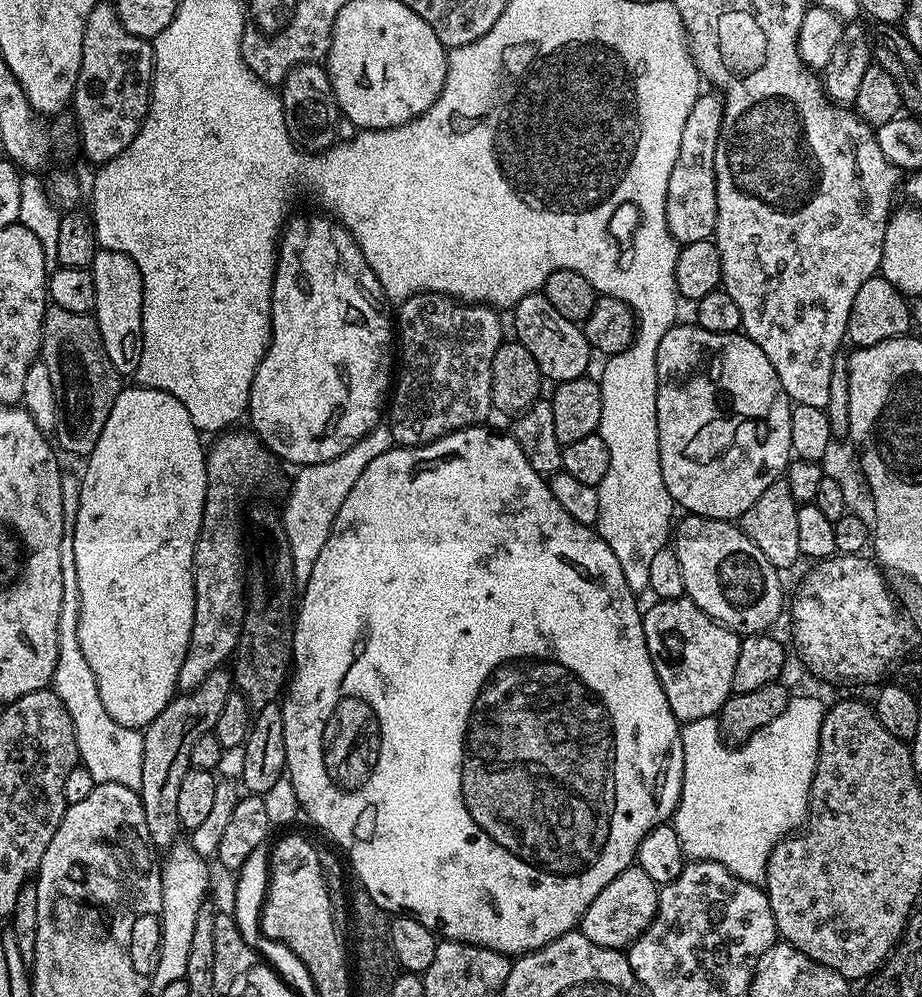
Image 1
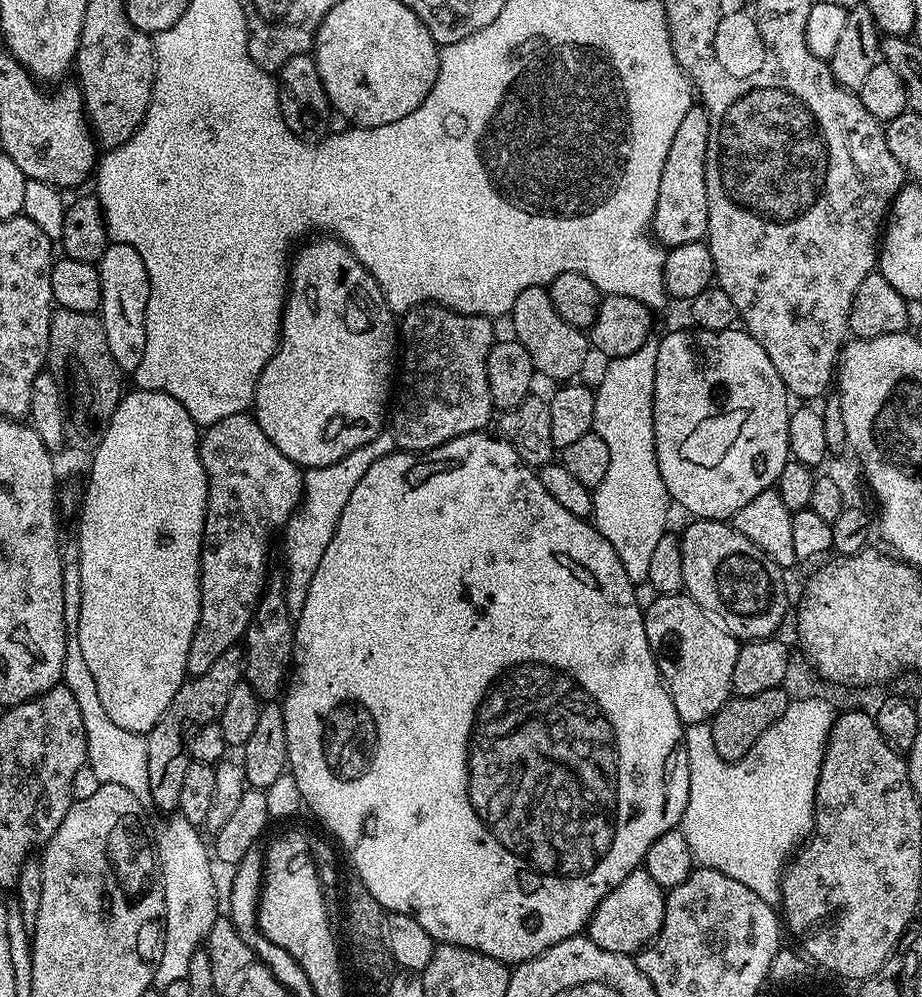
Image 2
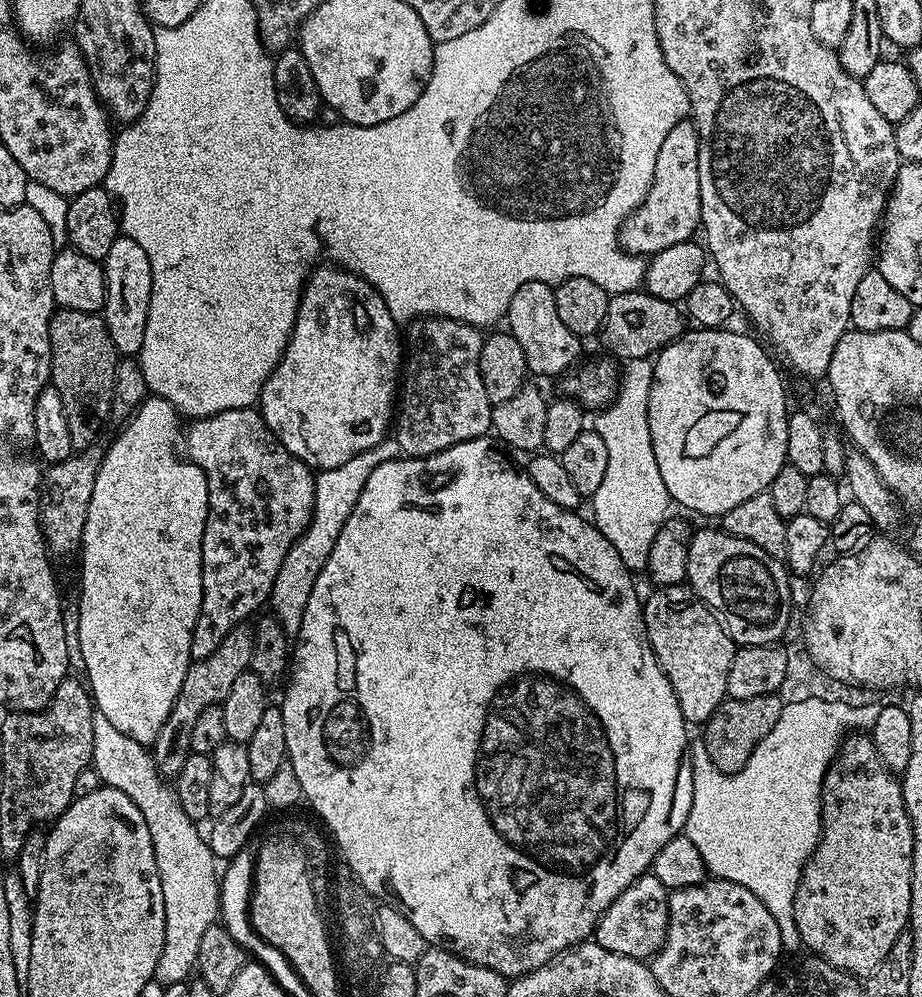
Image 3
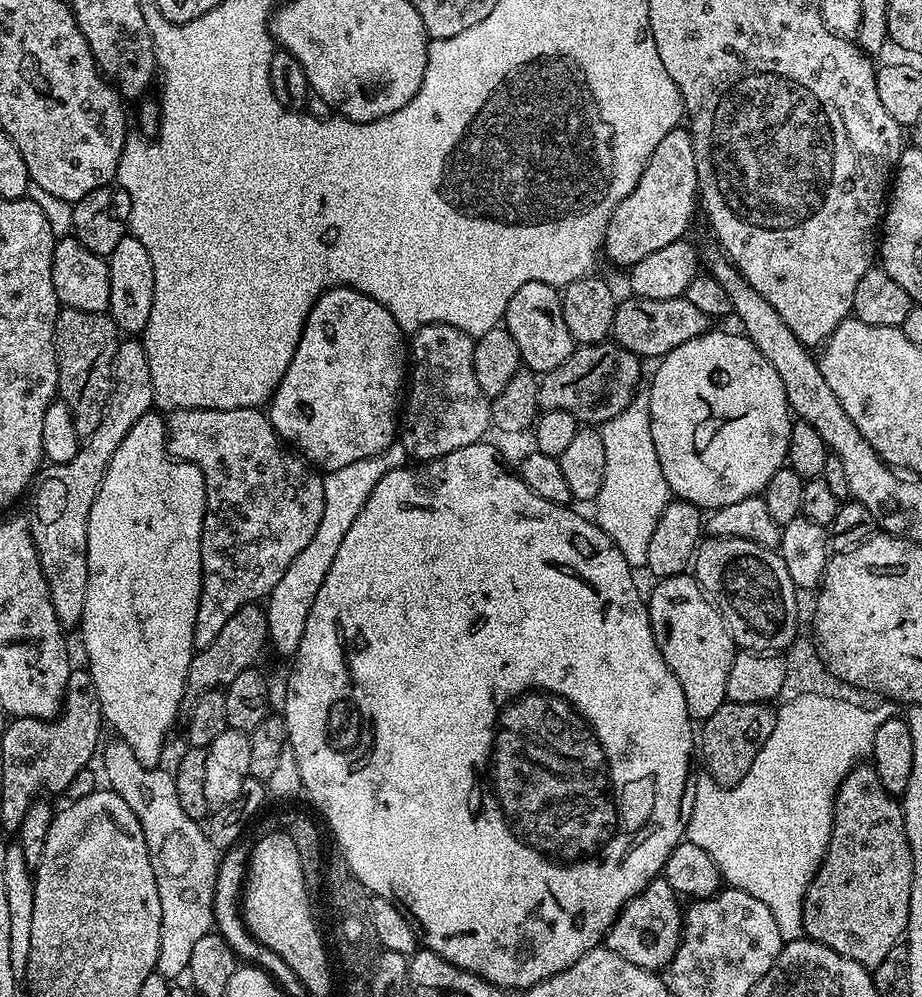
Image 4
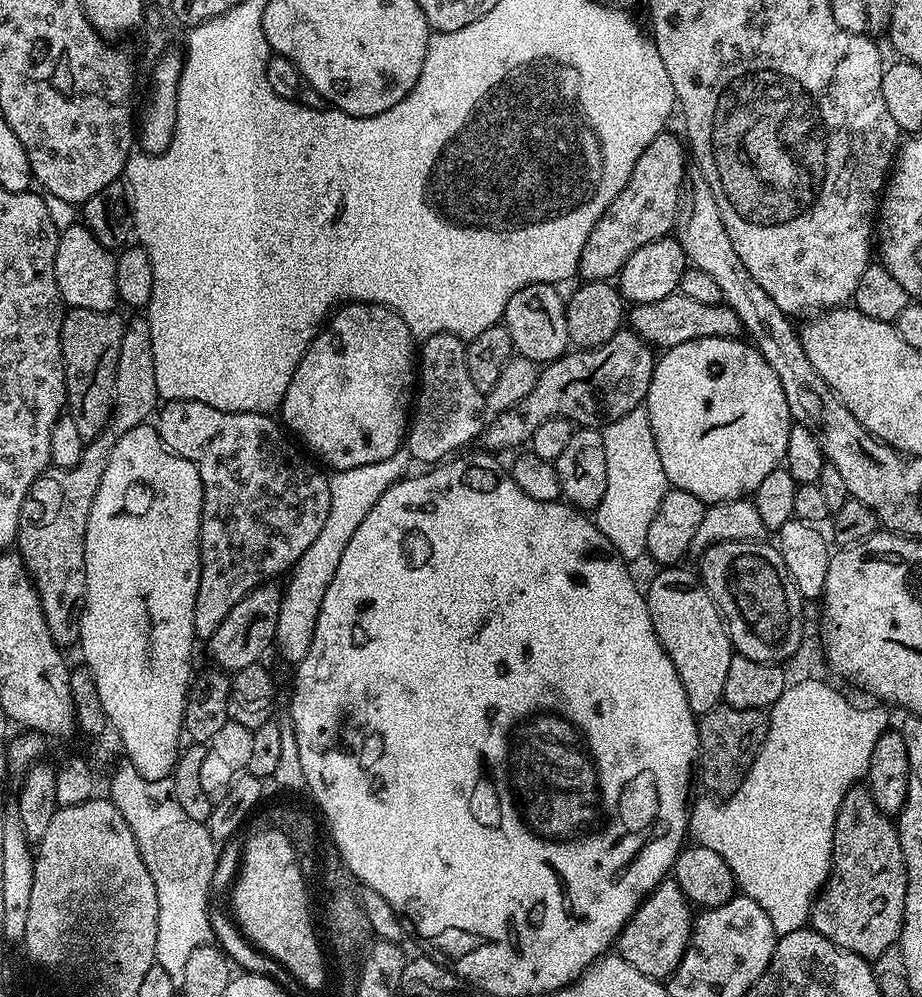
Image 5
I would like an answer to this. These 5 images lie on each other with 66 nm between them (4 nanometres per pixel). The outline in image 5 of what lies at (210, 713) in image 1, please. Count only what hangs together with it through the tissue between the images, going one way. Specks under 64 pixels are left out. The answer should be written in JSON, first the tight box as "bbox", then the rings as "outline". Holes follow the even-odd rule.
{"bbox":[206,582,282,674],"outline":[[[269,582],[260,584],[254,590],[222,618],[222,626],[213,636],[206,641],[206,648],[212,655],[212,660],[217,669],[223,670],[229,674],[234,674],[251,664],[259,664],[265,658],[264,651],[273,647],[276,639],[276,623],[278,622],[278,610],[280,609],[280,597],[282,588],[279,583]]]}

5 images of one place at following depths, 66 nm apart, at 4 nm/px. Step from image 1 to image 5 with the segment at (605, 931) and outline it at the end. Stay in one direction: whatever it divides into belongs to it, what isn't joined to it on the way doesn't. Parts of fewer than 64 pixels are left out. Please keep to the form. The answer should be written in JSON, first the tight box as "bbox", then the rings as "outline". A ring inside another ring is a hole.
{"bbox":[615,878,693,981],"outline":[[[665,878],[640,903],[638,910],[634,910],[634,914],[616,937],[615,951],[623,960],[630,962],[634,970],[642,970],[642,974],[646,974],[651,980],[663,981],[671,976],[678,962],[682,962],[682,954],[686,954],[686,946],[692,937],[693,919],[693,905],[682,894],[676,879]]]}

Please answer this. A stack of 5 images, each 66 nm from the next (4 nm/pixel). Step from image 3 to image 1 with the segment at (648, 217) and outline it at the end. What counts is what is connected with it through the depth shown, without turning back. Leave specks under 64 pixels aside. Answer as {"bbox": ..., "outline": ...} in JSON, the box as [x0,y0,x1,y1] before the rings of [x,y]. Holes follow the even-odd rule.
{"bbox":[668,94,720,246],"outline":[[[705,94],[694,102],[686,127],[682,129],[682,146],[678,152],[678,162],[670,174],[668,187],[668,228],[676,243],[683,246],[712,240],[718,218],[718,198],[716,197],[716,164],[712,160],[715,148],[716,130],[720,122],[720,106],[716,99]]]}

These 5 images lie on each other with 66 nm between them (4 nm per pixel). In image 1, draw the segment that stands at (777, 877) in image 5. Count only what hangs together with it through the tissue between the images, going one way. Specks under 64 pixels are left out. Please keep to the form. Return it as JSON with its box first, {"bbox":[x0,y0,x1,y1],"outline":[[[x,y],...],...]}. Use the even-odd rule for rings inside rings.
{"bbox":[670,695,826,885],"outline":[[[793,695],[786,710],[759,732],[753,732],[741,748],[727,748],[720,737],[722,724],[716,716],[689,720],[680,729],[684,777],[680,783],[680,800],[670,817],[685,857],[713,860],[726,866],[736,876],[751,884],[763,885],[768,859],[785,836],[795,833],[808,817],[808,795],[820,749],[820,731],[826,705],[818,698]]]}

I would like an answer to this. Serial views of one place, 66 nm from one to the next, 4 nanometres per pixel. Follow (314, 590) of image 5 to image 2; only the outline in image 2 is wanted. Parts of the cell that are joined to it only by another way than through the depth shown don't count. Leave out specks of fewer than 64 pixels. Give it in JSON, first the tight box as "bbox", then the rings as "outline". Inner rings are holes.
{"bbox":[283,430,397,614],"outline":[[[385,430],[375,436],[366,446],[358,446],[358,450],[350,450],[346,458],[334,462],[330,466],[310,468],[303,473],[304,495],[299,508],[288,519],[288,557],[284,564],[288,567],[288,584],[283,585],[284,597],[288,611],[299,614],[302,606],[306,606],[306,594],[310,590],[310,582],[314,578],[318,566],[322,563],[322,554],[326,554],[326,546],[334,538],[334,530],[338,530],[338,518],[342,518],[342,510],[346,510],[346,502],[350,502],[350,493],[358,486],[362,474],[378,462],[378,458],[386,458],[397,451],[396,440],[391,431]]]}

